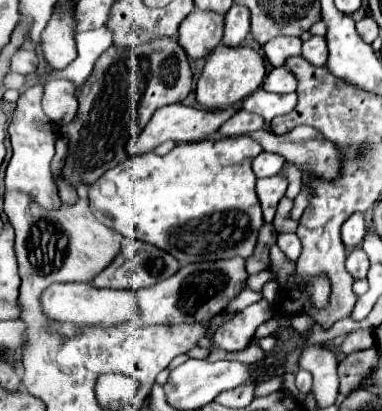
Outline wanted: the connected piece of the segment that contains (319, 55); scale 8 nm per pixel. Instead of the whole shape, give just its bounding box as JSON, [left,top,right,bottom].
[303,36,327,66]

